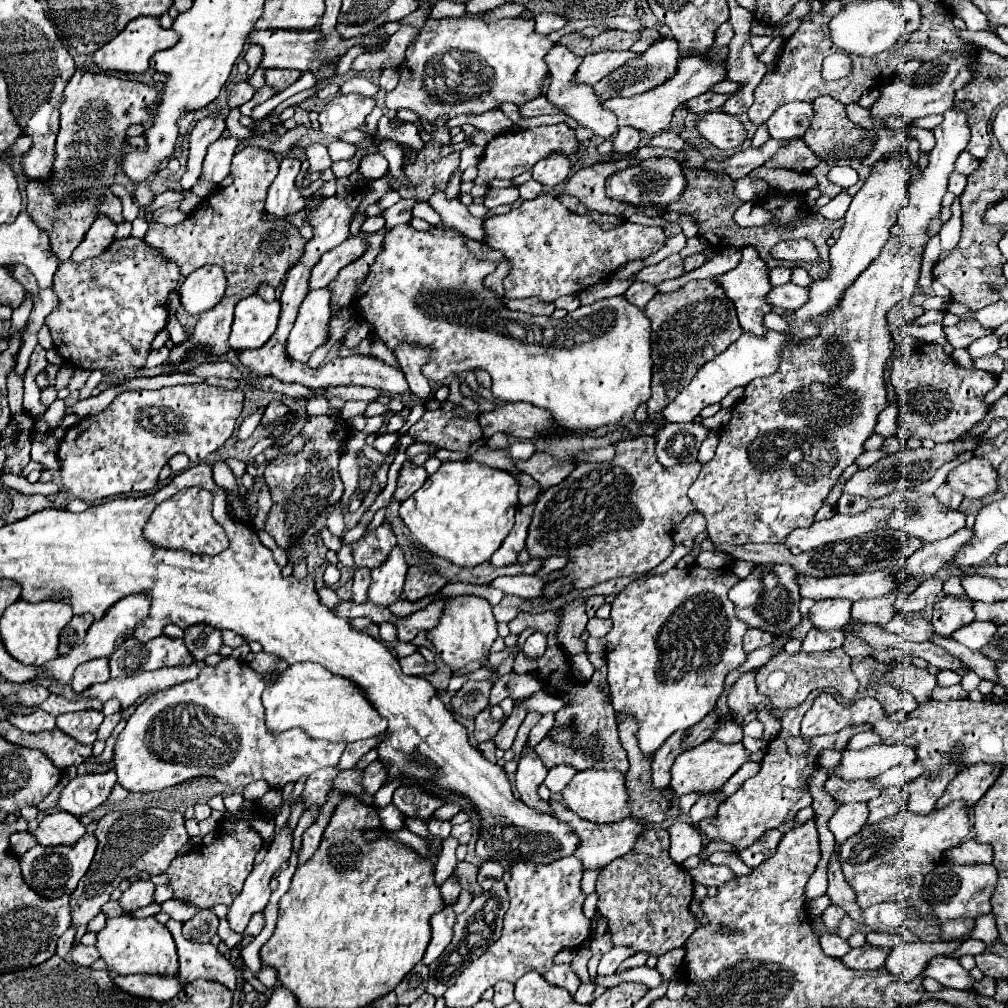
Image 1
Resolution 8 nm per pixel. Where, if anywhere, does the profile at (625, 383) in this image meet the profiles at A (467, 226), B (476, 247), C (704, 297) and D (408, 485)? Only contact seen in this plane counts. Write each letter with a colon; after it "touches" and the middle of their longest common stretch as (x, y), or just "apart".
A: touches (456, 232)
B: touches (475, 256)
C: touches (651, 355)
D: apart

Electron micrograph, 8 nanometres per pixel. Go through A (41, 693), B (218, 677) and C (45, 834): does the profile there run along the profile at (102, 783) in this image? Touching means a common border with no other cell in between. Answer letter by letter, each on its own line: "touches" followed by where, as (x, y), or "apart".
A: apart
B: touches (115, 774)
C: touches (66, 812)

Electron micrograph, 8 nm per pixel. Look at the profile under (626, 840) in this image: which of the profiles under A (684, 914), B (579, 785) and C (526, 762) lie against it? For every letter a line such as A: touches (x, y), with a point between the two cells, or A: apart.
A: touches (627, 852)
B: touches (590, 820)
C: touches (549, 806)

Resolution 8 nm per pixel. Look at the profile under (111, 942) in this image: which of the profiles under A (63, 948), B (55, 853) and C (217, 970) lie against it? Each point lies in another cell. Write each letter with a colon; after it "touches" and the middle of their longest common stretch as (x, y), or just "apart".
A: apart
B: apart
C: touches (175, 947)

